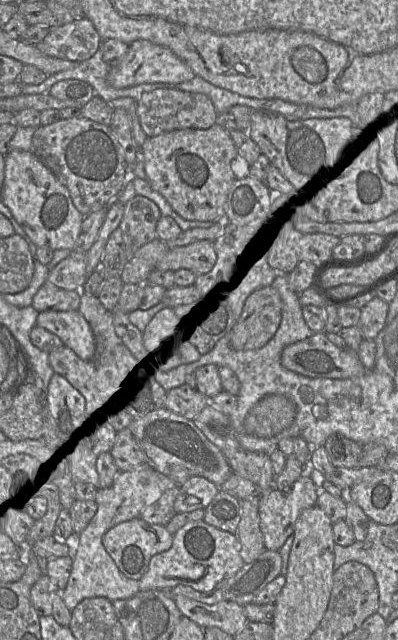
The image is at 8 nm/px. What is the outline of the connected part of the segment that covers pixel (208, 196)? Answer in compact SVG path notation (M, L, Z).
M217 122L208 129L183 129L175 130L160 134L155 137L148 137L145 143L139 150L139 157L144 162L144 168L151 187L161 194L167 202L170 204L172 209L186 220L194 221L224 221L226 217L225 213L225 202L228 197L229 190L236 179L236 175L232 169L231 162L238 155L237 148L234 144L233 139L228 132Z

